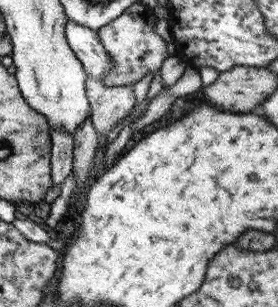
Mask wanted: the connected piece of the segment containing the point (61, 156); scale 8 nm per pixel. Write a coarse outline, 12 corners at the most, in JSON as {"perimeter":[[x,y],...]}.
{"perimeter":[[50,131],[52,186],[71,173],[72,135]]}

